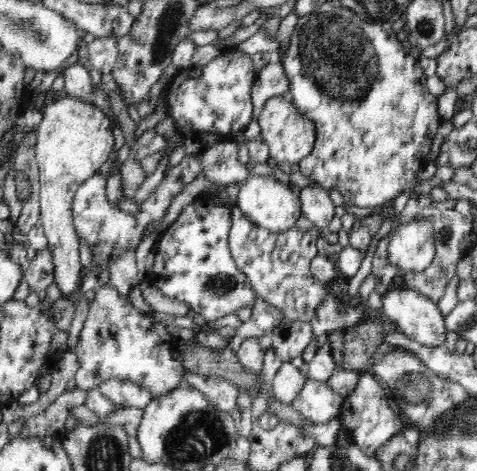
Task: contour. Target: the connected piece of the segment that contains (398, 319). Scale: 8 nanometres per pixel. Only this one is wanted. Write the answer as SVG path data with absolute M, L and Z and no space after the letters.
M394 288L381 296L382 307L380 313L383 318L394 322L402 333L411 340L420 342L424 346L443 348L446 340L445 312L442 312L437 303L432 302L420 292L412 288Z

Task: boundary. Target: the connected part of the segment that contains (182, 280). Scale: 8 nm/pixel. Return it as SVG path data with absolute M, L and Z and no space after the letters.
M196 202L186 206L172 226L162 233L154 268L148 276L148 281L154 283L164 296L187 303L190 310L202 314L204 320L211 324L218 323L220 318L235 313L242 307L256 305L259 300L258 293L251 287L244 272L240 271L229 250L229 233L232 227L230 215L231 210L224 206Z

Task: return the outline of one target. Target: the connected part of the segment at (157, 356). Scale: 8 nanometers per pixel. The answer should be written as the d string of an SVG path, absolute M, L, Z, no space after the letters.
M106 282L96 289L74 350L79 362L76 388L89 391L103 380L117 378L136 382L154 396L166 394L184 382L185 367L172 356L177 346L166 325L156 323L150 314L140 313L128 297Z

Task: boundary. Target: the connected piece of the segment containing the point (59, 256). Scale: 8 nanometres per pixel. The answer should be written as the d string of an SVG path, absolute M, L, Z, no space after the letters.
M63 97L42 107L43 118L36 127L36 162L39 168L40 226L52 252L53 277L62 297L77 304L82 294L84 267L80 264L79 236L73 225L72 204L78 187L99 172L113 152L114 136L108 116L89 101Z

